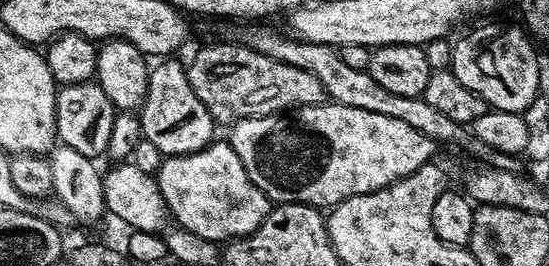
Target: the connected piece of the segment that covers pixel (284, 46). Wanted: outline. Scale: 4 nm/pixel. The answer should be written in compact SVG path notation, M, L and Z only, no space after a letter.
M250 23L247 29L238 33L237 40L250 49L260 51L260 55L268 55L280 63L288 63L292 67L300 67L300 71L308 71L308 75L316 75L324 87L327 98L331 102L348 107L360 107L364 111L376 111L376 115L388 115L392 119L401 119L408 123L408 127L416 127L420 135L428 135L439 146L459 145L466 153L479 157L479 162L488 163L491 169L503 169L504 171L519 172L520 163L518 157L508 155L504 151L496 151L488 147L488 143L480 143L476 135L467 126L447 119L436 107L431 107L423 97L409 97L408 95L392 95L385 87L380 87L376 79L368 71L356 71L344 63L341 52L333 45L324 43L308 43L293 35L285 35L278 29L273 29L270 23Z

